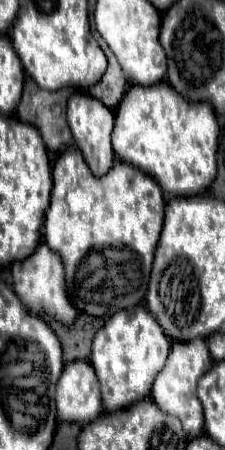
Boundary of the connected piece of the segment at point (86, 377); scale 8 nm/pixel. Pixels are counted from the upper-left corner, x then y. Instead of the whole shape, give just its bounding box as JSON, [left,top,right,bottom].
[55,361,101,425]

